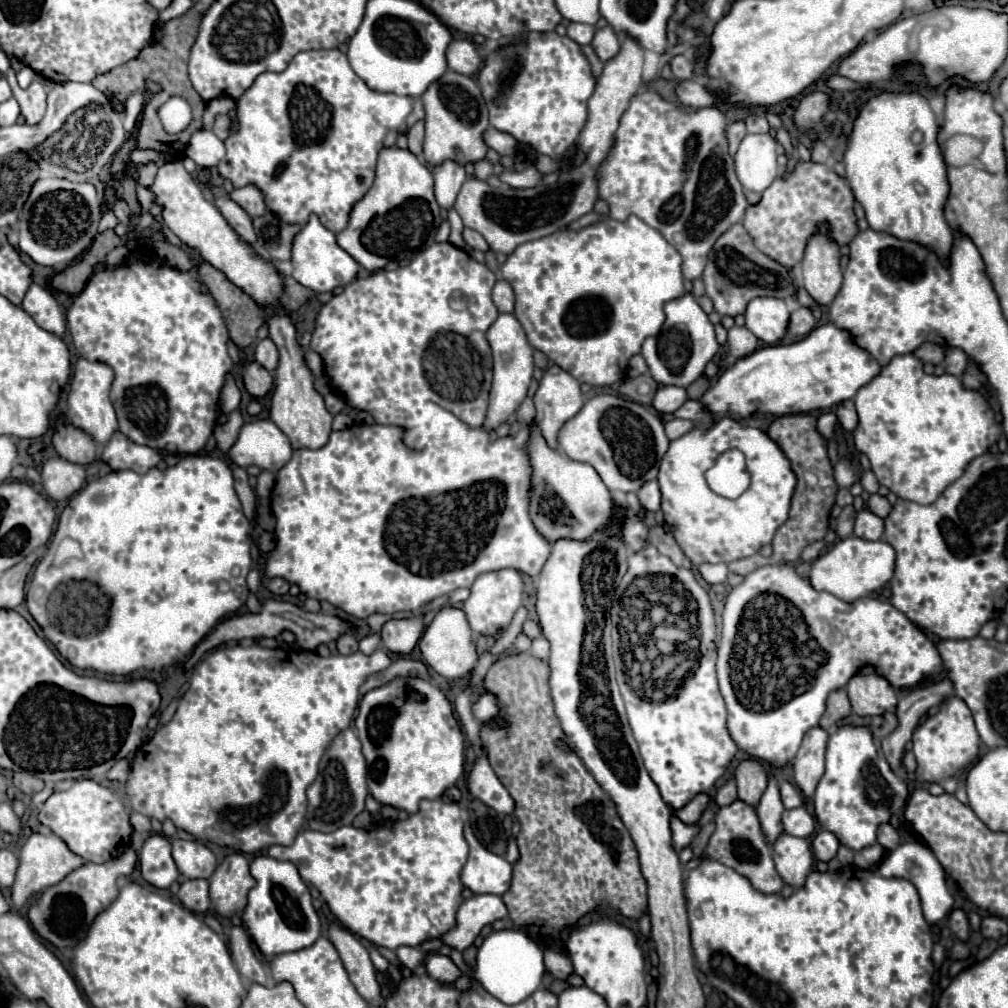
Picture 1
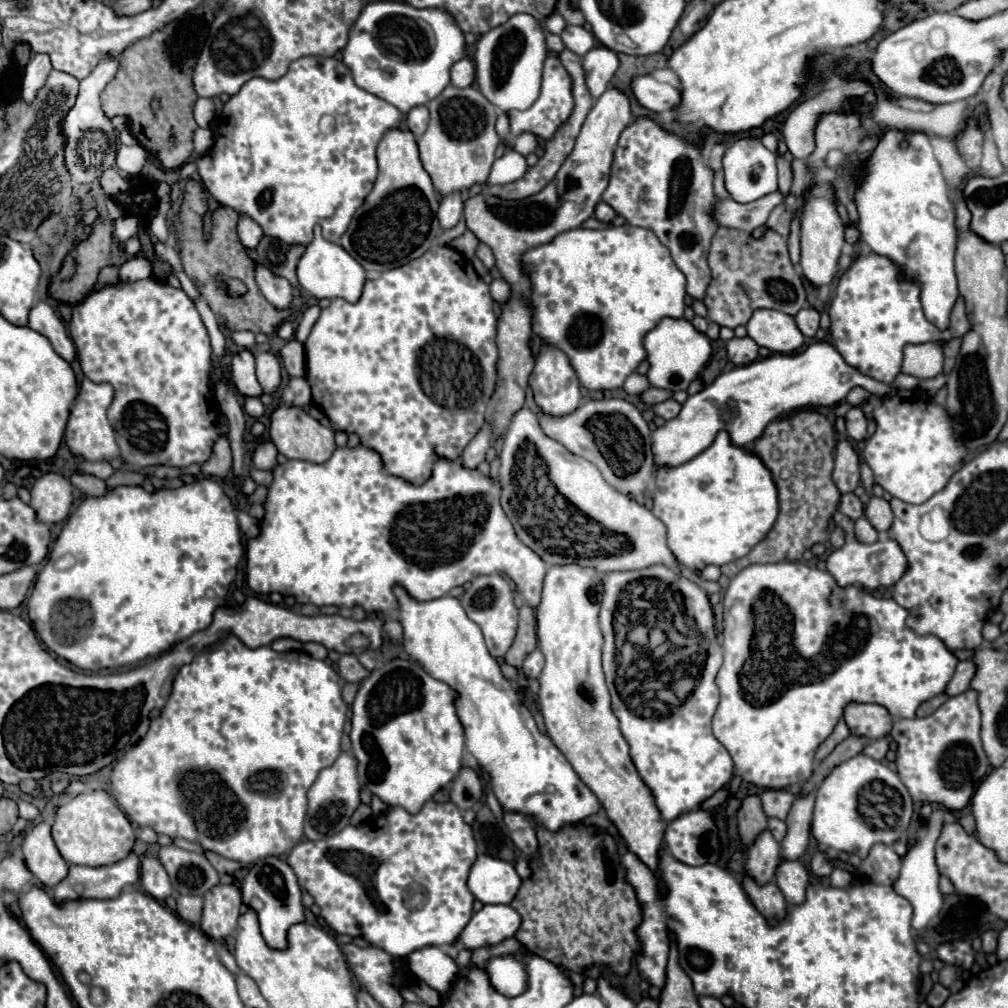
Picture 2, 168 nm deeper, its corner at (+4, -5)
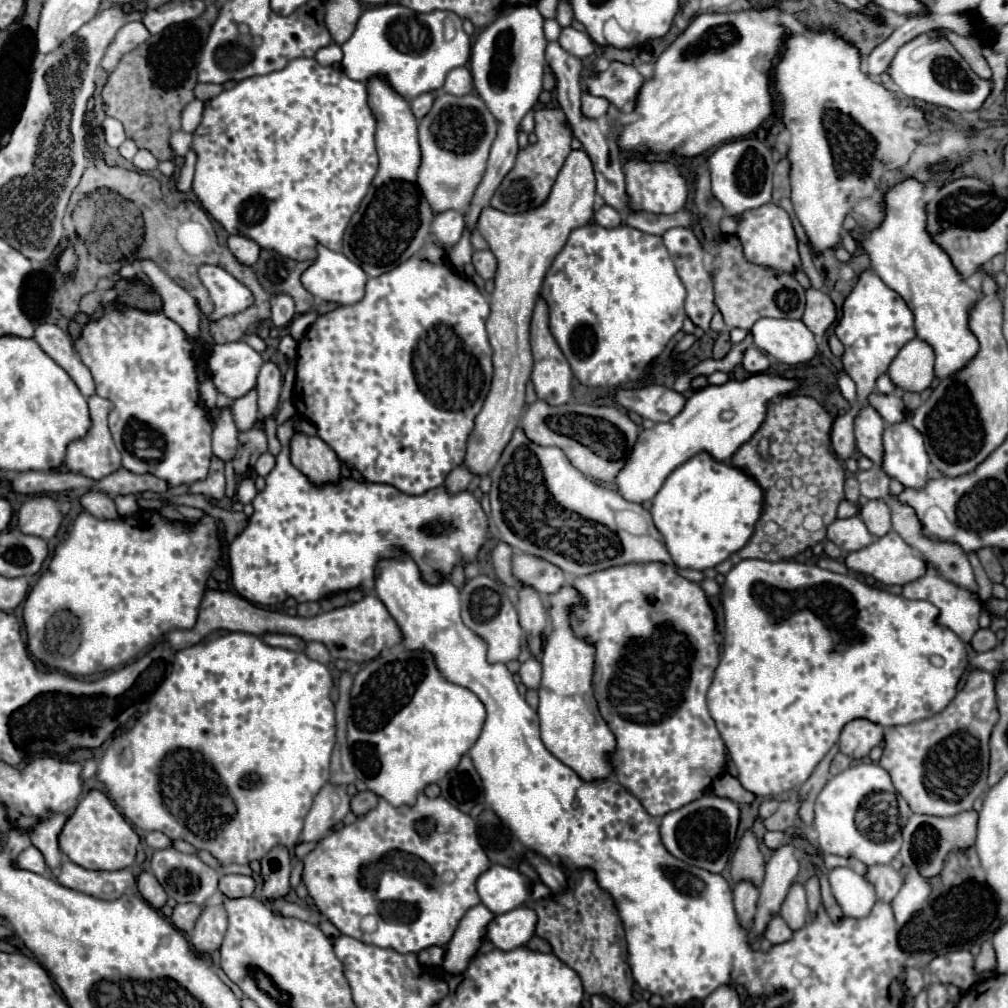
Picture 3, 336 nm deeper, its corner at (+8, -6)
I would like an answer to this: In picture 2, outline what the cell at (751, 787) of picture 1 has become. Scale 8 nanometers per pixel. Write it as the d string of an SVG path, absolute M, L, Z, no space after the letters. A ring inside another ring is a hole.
M749 796L743 800L743 806L739 810L739 836L741 836L741 844L745 848L749 848L755 838L767 830L767 816L761 808L761 800L757 796Z

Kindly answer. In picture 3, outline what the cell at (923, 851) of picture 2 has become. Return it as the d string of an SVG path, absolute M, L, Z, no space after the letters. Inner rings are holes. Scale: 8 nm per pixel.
M909 867L905 873L903 887L891 903L897 923L899 925L909 923L909 919L927 905L929 895L931 895L931 883L927 881L927 877L923 877L917 867Z

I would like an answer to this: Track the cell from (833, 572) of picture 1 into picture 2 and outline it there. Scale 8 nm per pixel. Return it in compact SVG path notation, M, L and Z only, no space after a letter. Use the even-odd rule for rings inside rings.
M847 532L845 546L835 550L827 558L827 570L837 580L839 586L859 584L859 586L871 588L871 590L879 588L879 586L893 586L903 576L903 572L907 572L907 566L909 566L907 558L895 540L887 538L887 540L877 540L875 544L861 544L853 536L853 532Z

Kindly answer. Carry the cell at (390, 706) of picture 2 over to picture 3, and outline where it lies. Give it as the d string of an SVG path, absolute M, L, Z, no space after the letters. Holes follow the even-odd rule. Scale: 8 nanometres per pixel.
M403 649L397 653L385 651L383 655L379 655L377 659L365 663L361 667L361 671L355 675L355 683L351 689L351 711L349 711L349 719L347 719L347 741L349 741L349 749L353 755L353 765L355 765L355 775L359 781L363 781L367 785L369 791L373 791L377 797L389 801L393 807L413 807L417 801L417 795L431 783L441 781L451 769L455 769L461 761L461 757L471 749L471 745L477 741L481 729L483 729L483 721L485 721L485 709L483 703L465 687L461 685L451 685L435 667L435 661L431 657L431 653L427 651L409 651Z

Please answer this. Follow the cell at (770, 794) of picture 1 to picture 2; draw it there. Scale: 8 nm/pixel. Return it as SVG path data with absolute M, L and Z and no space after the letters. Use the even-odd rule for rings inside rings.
M769 830L761 832L753 846L747 850L747 862L745 872L749 878L753 878L759 886L775 880L775 868L779 866L779 842L771 836Z

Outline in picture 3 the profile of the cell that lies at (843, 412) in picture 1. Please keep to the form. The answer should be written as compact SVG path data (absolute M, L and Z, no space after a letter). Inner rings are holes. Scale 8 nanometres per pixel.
M869 405L863 407L855 417L855 441L861 455L869 457L875 465L879 465L883 455L881 433L883 433L883 419L879 417L879 413Z

